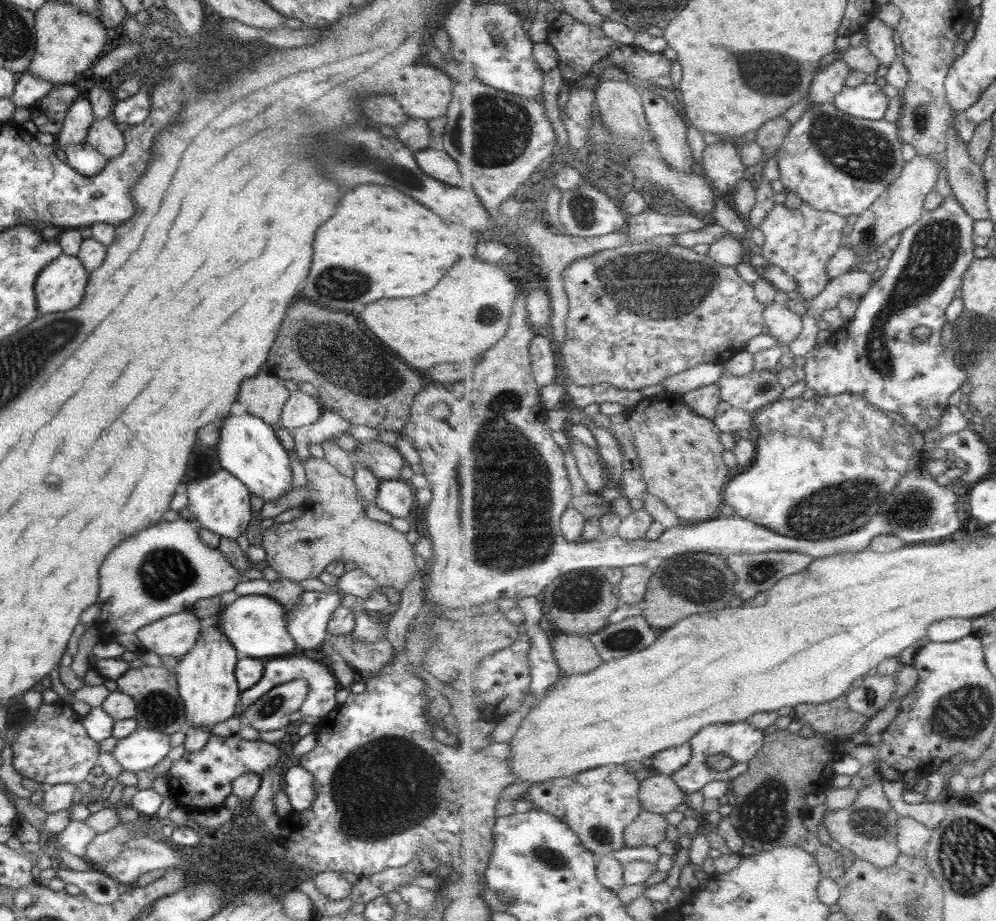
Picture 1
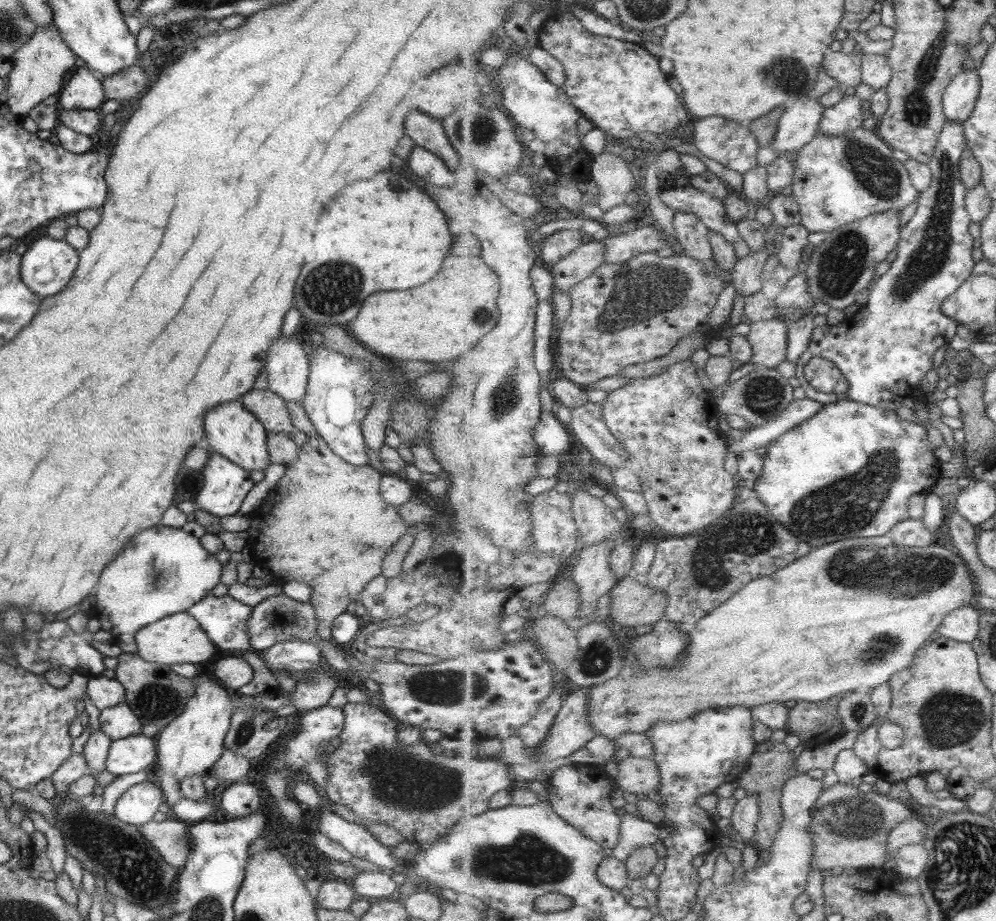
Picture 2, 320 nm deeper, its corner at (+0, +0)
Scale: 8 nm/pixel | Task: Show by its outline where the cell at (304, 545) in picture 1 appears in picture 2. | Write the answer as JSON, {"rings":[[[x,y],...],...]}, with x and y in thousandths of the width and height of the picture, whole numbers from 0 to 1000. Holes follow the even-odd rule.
{"rings":[[[314,476],[314,478],[308,479],[308,483],[305,482],[298,490],[298,497],[289,503],[286,506],[286,510],[283,512],[282,519],[267,534],[266,541],[263,546],[258,546],[258,552],[254,552],[250,559],[250,571],[245,575],[248,578],[249,591],[252,595],[252,604],[254,604],[254,615],[258,613],[260,617],[266,617],[272,622],[272,625],[277,625],[274,630],[274,634],[284,635],[287,632],[297,630],[298,632],[306,633],[311,638],[310,656],[313,656],[314,667],[317,671],[317,691],[327,696],[332,696],[331,682],[334,672],[340,667],[347,664],[346,659],[348,656],[352,656],[355,651],[359,654],[361,649],[361,643],[364,637],[374,630],[379,624],[383,624],[383,608],[390,598],[390,596],[396,592],[401,583],[409,580],[409,577],[413,572],[399,558],[399,552],[389,547],[381,536],[381,520],[383,514],[378,509],[374,509],[369,504],[364,506],[354,506],[348,504],[345,499],[342,499],[334,490],[325,481],[322,476]]]}

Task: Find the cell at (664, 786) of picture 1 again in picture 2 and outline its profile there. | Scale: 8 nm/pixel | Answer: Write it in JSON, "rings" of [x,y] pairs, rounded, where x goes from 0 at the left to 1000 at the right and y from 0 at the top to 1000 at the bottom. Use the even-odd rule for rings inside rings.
{"rings":[[[633,822],[622,825],[620,840],[617,845],[619,853],[631,866],[641,862],[661,861],[664,856],[664,838],[657,824]]]}

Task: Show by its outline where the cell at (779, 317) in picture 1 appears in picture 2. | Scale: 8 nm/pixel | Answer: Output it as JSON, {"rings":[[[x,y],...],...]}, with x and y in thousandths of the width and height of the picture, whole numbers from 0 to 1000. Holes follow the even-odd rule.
{"rings":[[[782,345],[753,351],[754,360],[749,366],[756,375],[756,389],[753,391],[759,398],[780,400],[791,385],[792,354]]]}

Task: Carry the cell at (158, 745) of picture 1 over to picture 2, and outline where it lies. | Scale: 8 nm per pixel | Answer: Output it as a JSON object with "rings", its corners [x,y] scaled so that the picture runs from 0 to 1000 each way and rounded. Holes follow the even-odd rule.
{"rings":[[[142,797],[113,803],[107,817],[105,837],[114,844],[141,838],[157,827],[156,807],[156,801]]]}

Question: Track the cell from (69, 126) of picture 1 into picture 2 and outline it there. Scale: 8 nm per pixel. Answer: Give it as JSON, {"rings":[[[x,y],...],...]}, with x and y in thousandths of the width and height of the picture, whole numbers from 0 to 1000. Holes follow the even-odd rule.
{"rings":[[[80,68],[57,103],[59,119],[97,119],[105,109],[101,89]]]}

